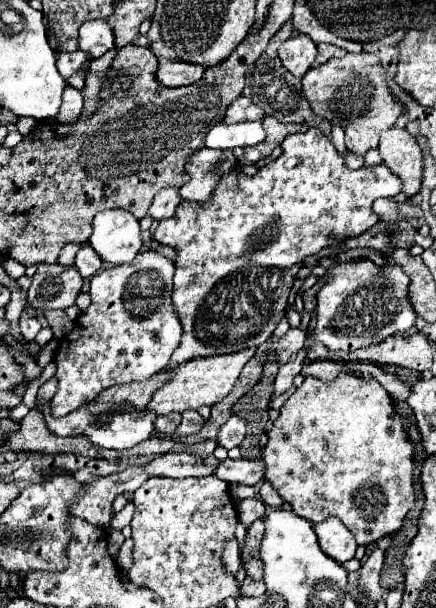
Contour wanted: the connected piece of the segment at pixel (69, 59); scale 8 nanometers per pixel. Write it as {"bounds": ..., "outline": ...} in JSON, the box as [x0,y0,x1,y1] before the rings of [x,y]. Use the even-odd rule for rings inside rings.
{"bounds":[57,51,91,77],"outline":[[[75,51],[75,53],[61,53],[59,55],[59,59],[57,59],[57,69],[59,69],[59,73],[63,75],[63,77],[71,77],[73,73],[77,73],[77,71],[89,71],[89,67],[85,67],[85,65],[89,65],[89,61],[91,61],[91,57],[89,57],[89,53],[85,53],[85,51]]]}

